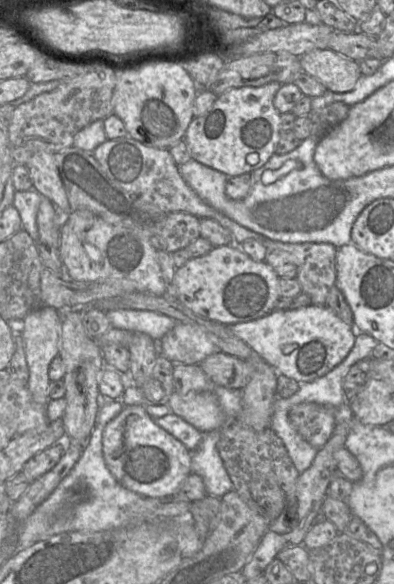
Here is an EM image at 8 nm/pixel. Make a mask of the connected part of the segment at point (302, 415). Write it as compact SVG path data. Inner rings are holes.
M314 402L293 406L289 420L300 435L317 449L327 442L335 429L334 408Z

